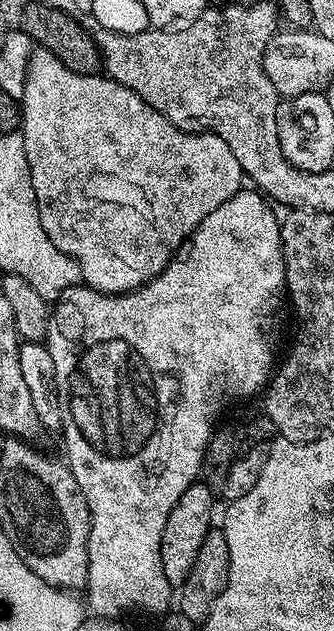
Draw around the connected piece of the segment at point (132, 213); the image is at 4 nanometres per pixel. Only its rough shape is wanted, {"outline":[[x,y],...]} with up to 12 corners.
{"outline":[[33,49],[38,216],[129,294],[242,189],[226,140]]}

